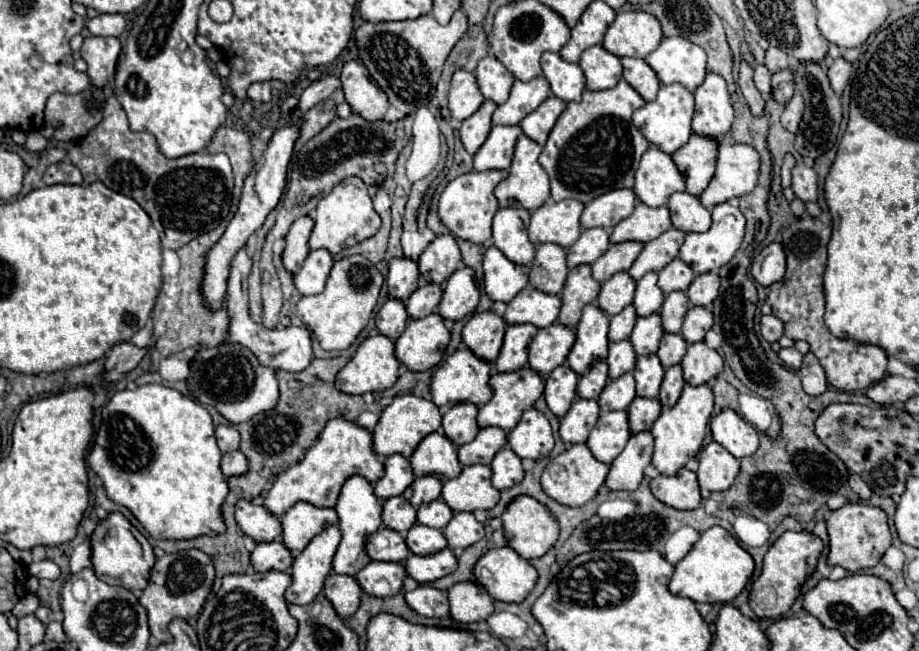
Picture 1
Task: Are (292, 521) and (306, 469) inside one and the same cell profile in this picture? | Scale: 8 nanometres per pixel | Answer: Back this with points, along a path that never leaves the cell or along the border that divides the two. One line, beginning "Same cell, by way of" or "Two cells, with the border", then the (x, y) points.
Two cells, with the border (279, 518), (282, 518), (290, 507), (293, 507), (300, 501), (311, 503), (316, 507), (334, 508)

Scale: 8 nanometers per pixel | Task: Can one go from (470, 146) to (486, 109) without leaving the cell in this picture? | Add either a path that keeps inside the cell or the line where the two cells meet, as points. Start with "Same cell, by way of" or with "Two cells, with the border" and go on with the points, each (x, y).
Same cell, by way of (477, 128)

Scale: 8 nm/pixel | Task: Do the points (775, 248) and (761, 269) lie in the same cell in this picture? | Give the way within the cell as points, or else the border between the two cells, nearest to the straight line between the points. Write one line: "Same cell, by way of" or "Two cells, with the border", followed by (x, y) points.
Same cell, by way of (773, 259)

